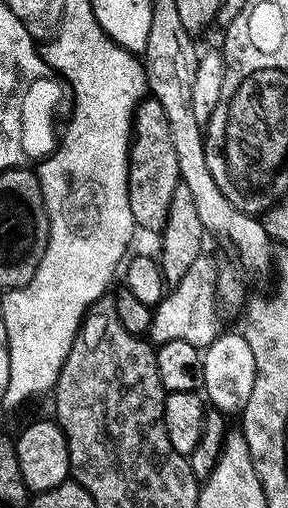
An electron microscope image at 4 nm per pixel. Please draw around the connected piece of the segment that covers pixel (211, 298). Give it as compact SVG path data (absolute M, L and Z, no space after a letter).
M203 257L196 261L192 269L188 270L188 273L185 274L184 279L167 294L159 307L153 308L154 319L150 323L149 338L158 345L182 341L199 349L210 348L220 336L220 329L218 329L218 299L220 303L220 291L219 288L218 291L214 288L217 283L219 286L220 275L218 279L217 265L209 257Z

